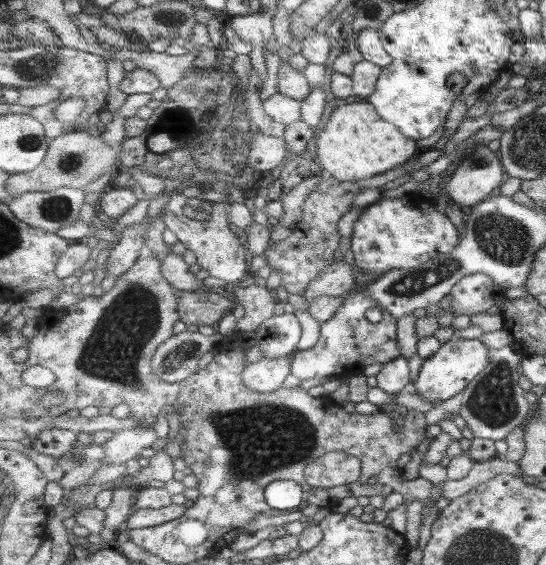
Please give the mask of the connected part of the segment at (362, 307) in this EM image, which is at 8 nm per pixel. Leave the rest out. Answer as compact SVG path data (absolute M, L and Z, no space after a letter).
M357 288L348 295L338 314L328 323L323 323L320 342L310 350L299 350L294 354L293 375L301 381L309 379L322 380L324 377L338 378L341 376L352 379L364 375L364 371L376 363L388 364L402 356L399 339L399 320L388 310L382 310L384 319L380 323L372 323L368 319L370 309L381 308L372 299L366 289Z

